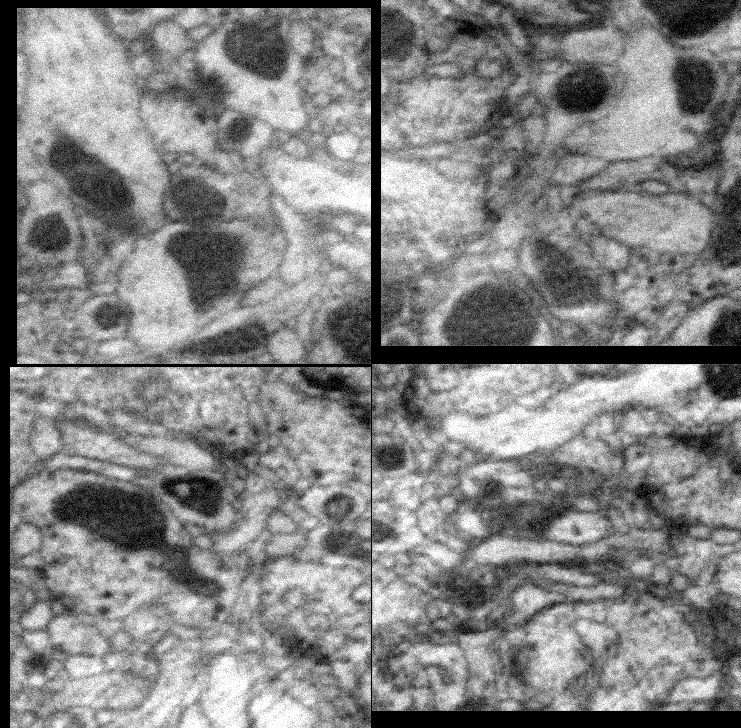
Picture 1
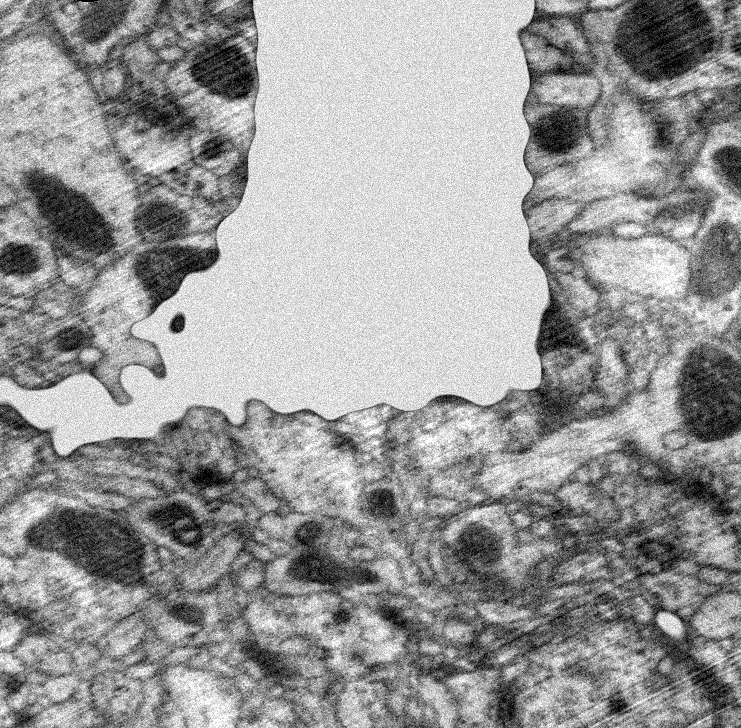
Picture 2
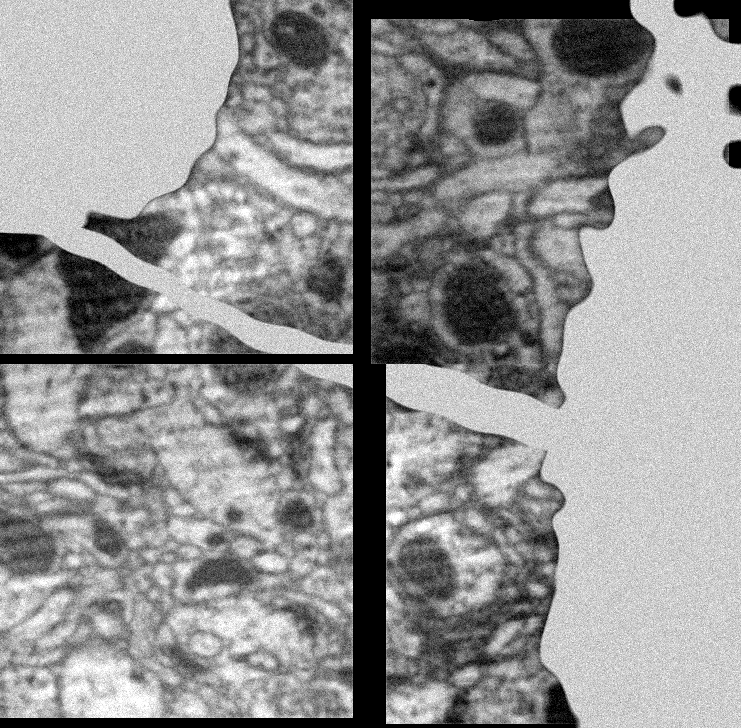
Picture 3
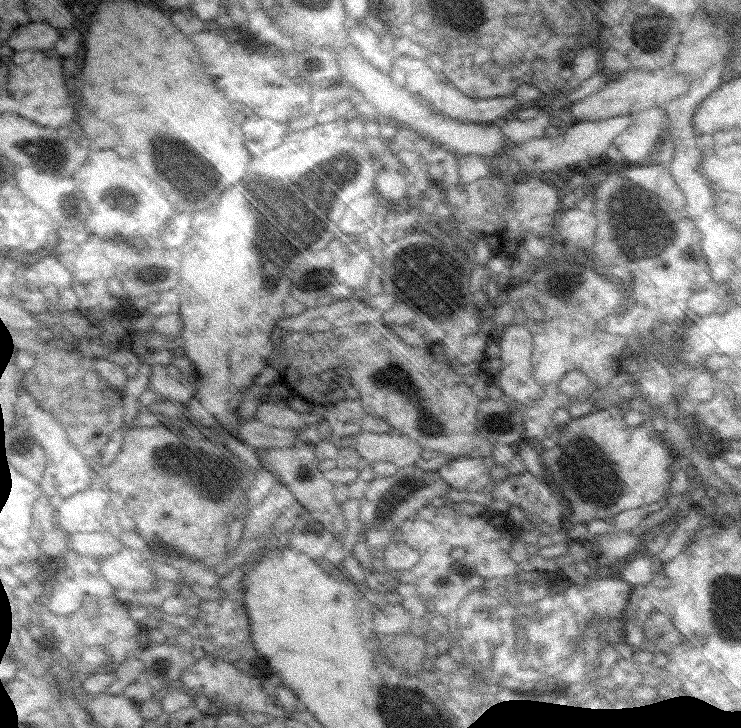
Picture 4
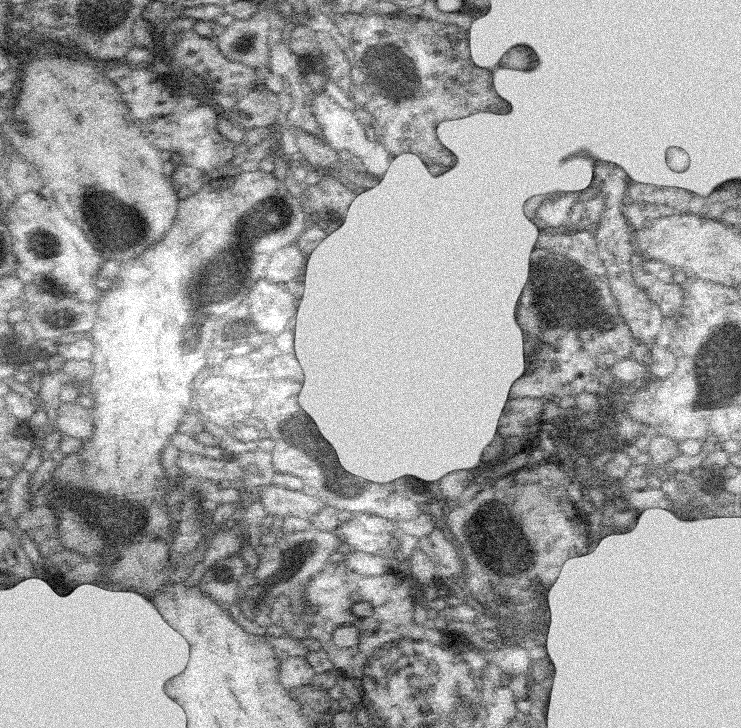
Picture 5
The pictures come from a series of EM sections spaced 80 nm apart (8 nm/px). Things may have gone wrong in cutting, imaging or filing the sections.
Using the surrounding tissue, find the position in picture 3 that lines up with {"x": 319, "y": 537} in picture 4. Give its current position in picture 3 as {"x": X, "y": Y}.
{"x": 124, "y": 612}

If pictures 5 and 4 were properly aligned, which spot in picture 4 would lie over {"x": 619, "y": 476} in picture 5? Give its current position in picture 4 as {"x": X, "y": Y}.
{"x": 708, "y": 406}

